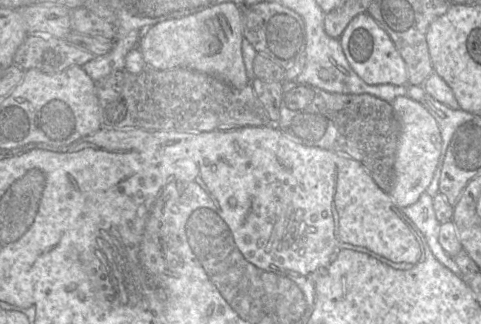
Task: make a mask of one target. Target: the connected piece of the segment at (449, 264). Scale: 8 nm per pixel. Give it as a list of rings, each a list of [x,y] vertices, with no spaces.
[[[423,193],[415,203],[405,206],[402,211],[424,236],[435,258],[452,272],[459,274],[454,258],[449,256],[439,243],[441,223],[434,209],[434,198],[428,193]]]

